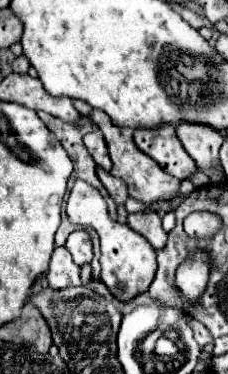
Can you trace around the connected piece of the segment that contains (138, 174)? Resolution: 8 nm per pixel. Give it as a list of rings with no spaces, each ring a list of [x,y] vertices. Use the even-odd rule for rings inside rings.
[[[95,109],[91,113],[91,119],[95,121],[95,125],[101,129],[107,147],[109,147],[109,155],[113,161],[113,169],[111,173],[119,179],[123,179],[129,185],[129,195],[135,201],[141,203],[157,203],[157,201],[173,201],[179,197],[179,179],[171,177],[169,173],[165,173],[149,155],[145,155],[143,151],[137,149],[137,145],[133,143],[133,129],[119,129],[117,125],[111,123],[111,119],[107,117],[107,113]]]

